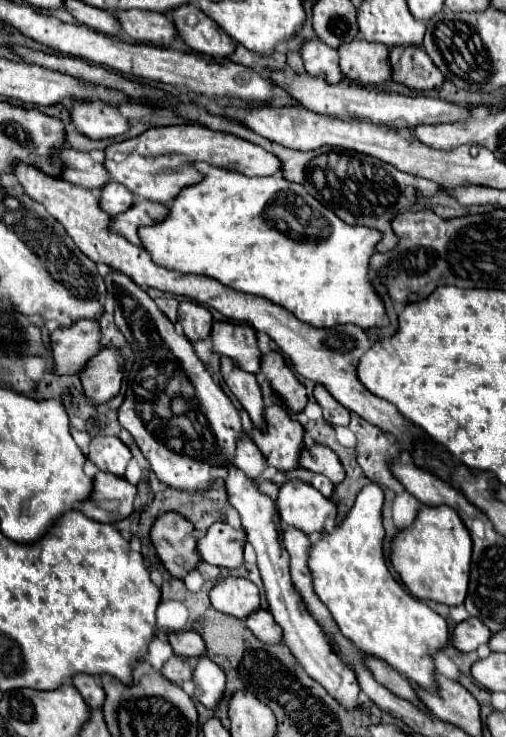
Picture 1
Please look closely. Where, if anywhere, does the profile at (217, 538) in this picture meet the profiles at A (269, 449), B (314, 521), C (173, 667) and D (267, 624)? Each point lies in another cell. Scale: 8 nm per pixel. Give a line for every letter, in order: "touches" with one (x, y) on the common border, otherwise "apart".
A: apart
B: apart
C: apart
D: apart

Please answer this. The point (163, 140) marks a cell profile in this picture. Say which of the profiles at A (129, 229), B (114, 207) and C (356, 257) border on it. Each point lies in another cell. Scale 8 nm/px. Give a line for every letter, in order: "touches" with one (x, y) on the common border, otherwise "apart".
A: touches (152, 200)
B: touches (125, 186)
C: touches (220, 167)

